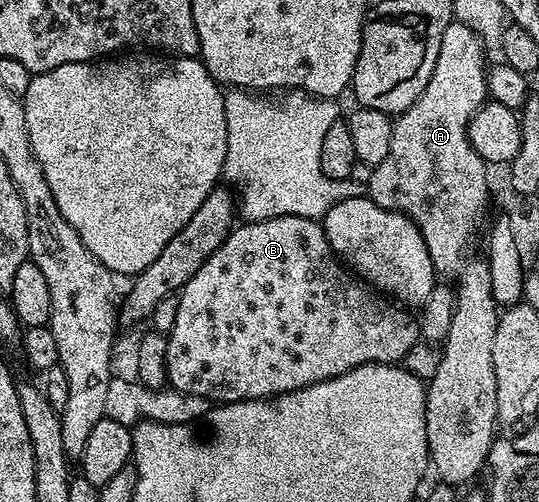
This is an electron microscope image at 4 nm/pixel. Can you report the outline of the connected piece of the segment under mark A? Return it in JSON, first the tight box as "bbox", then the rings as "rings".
{"bbox":[369,21,500,485],"rings":[[[453,21],[445,29],[445,37],[441,37],[441,49],[437,53],[437,65],[433,65],[433,73],[429,77],[429,85],[425,85],[421,97],[417,97],[417,101],[413,101],[413,105],[409,105],[409,109],[405,109],[403,114],[394,120],[395,128],[393,129],[393,141],[389,145],[389,154],[385,156],[385,161],[381,161],[376,165],[369,184],[369,198],[374,203],[390,211],[399,211],[403,215],[409,216],[417,225],[421,237],[425,237],[425,249],[429,249],[429,257],[435,266],[436,276],[442,277],[447,281],[455,279],[455,283],[453,282],[455,308],[453,309],[452,324],[449,326],[447,338],[441,343],[441,357],[440,364],[437,365],[437,371],[426,384],[427,408],[425,409],[429,463],[433,471],[436,471],[443,478],[440,480],[447,485],[467,483],[479,470],[484,470],[487,467],[487,454],[491,452],[491,444],[497,438],[497,424],[495,422],[497,417],[497,377],[493,377],[493,333],[497,333],[500,308],[497,306],[491,292],[490,266],[486,262],[467,263],[467,250],[471,247],[471,234],[474,233],[475,222],[478,221],[479,214],[482,213],[483,206],[487,203],[487,171],[489,171],[489,167],[488,164],[484,163],[483,158],[475,152],[467,136],[467,127],[471,123],[471,119],[489,99],[487,94],[487,68],[489,63],[488,60],[483,60],[483,55],[485,55],[485,48],[480,42],[479,37],[475,35],[473,29],[467,28],[465,24],[458,21]]]}

